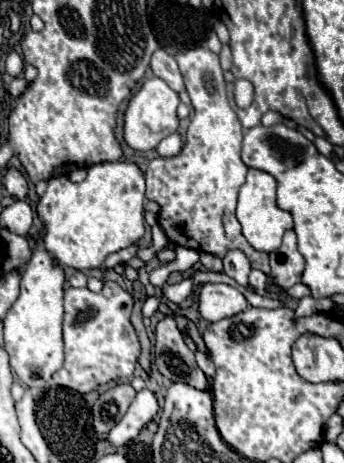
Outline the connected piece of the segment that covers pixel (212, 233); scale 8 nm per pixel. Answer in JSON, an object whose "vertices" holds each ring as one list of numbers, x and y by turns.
{"vertices":[[194,47,194,49,178,53,176,61,180,65,186,91,192,99,194,117,188,125,186,143,184,143,180,153,176,157,156,157,150,161,150,165,146,169,146,197,160,205,158,223,164,229,170,243,190,247,196,251,204,251,204,253,212,253,216,257,224,257,224,253,228,253,232,249,240,249,248,257,250,265,254,269,260,269,268,277,266,279,266,291,270,295,282,295,284,289,280,289,280,285,276,285,276,281,272,281,272,273,270,273,270,265,268,265,268,253,260,253,260,251,252,249,252,245,248,245,246,237,242,235,240,223,236,219,238,191,246,181,248,167,240,159,242,125,240,125,236,113,230,109,230,103,226,97,226,83,222,77,218,55,214,55,212,51,208,51,204,47]]}

